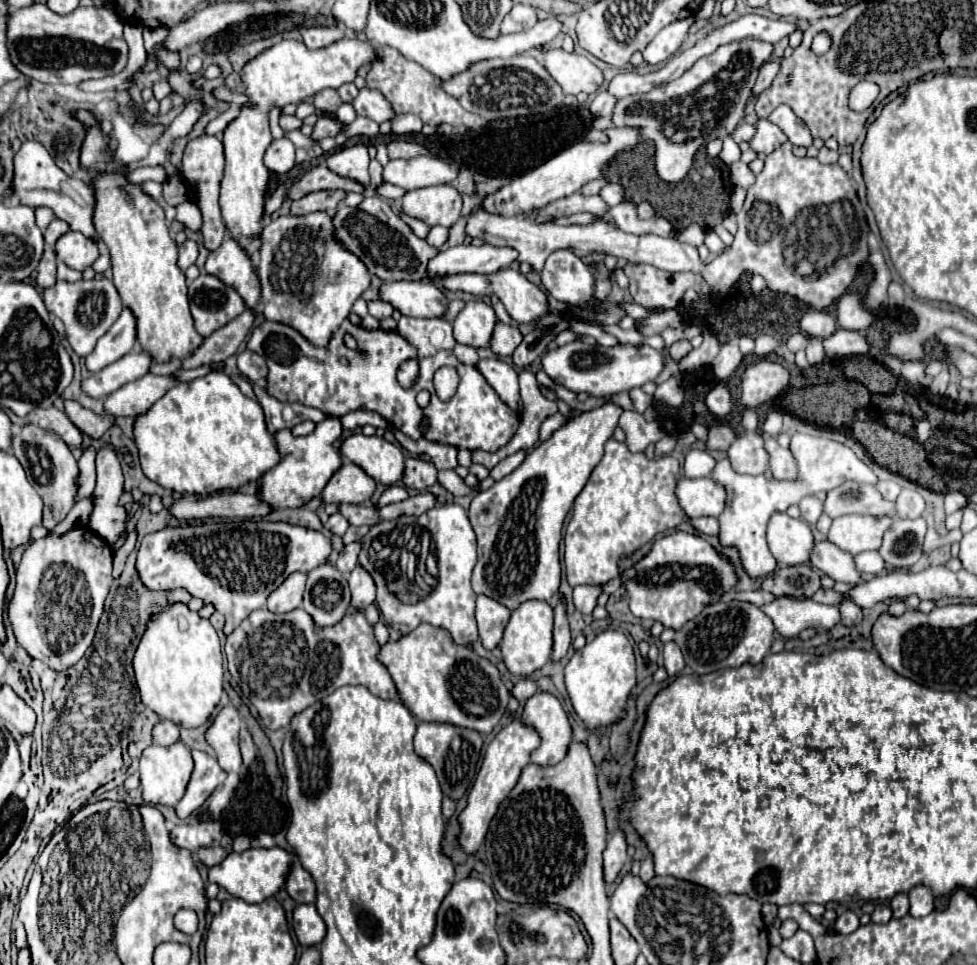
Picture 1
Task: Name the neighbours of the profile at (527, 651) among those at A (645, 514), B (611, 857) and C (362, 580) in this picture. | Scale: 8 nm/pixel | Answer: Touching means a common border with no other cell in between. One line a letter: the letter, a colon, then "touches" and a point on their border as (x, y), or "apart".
A: apart
B: apart
C: apart

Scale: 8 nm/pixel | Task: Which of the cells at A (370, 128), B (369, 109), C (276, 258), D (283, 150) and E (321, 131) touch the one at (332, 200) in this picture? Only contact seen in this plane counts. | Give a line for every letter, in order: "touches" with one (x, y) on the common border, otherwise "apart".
A: apart
B: apart
C: touches (312, 212)
D: apart
E: apart

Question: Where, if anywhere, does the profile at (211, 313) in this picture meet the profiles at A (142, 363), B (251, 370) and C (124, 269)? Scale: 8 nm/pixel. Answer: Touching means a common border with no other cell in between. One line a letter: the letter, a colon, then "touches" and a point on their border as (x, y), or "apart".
A: apart
B: apart
C: touches (191, 314)

